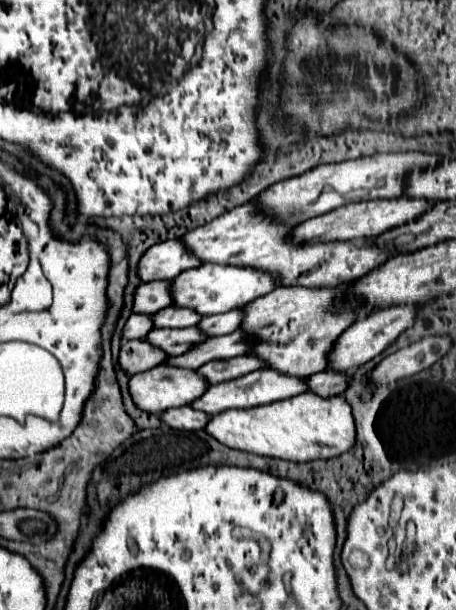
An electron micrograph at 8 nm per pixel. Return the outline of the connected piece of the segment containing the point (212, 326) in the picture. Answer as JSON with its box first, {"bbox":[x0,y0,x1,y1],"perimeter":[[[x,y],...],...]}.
{"bbox":[196,309,242,337],"perimeter":[[[232,309],[220,315],[208,315],[202,317],[200,323],[196,325],[196,329],[200,329],[204,335],[214,337],[214,335],[226,335],[232,333],[240,327],[240,319],[242,319],[242,311],[240,309]]]}

